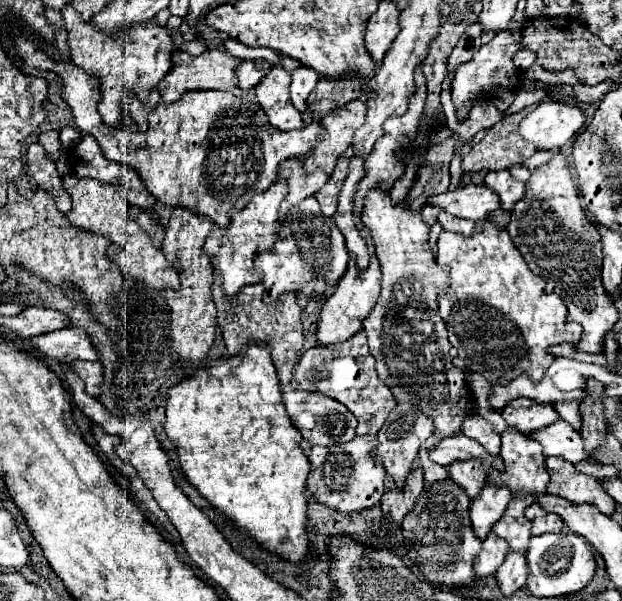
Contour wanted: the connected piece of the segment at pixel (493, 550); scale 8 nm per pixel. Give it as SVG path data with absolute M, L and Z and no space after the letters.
M491 533L485 541L483 541L483 549L481 549L481 555L475 559L475 575L477 577L489 577L493 575L501 563L505 561L509 553L509 547L507 547L507 541L497 537L495 533Z

